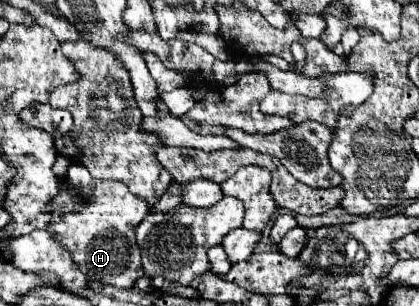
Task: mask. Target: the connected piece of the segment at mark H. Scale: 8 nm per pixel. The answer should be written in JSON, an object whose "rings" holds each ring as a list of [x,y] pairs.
{"rings":[[[70,164],[68,180],[74,184],[76,194],[82,198],[82,210],[64,212],[54,210],[48,230],[54,232],[64,246],[72,252],[78,268],[96,282],[110,284],[114,288],[132,288],[134,282],[144,274],[140,264],[140,250],[134,242],[136,226],[146,218],[150,206],[142,198],[130,194],[128,186],[118,180],[96,180],[82,164]]]}

